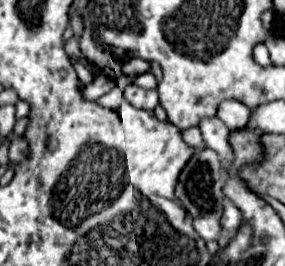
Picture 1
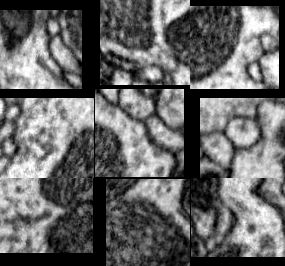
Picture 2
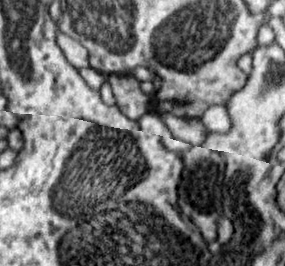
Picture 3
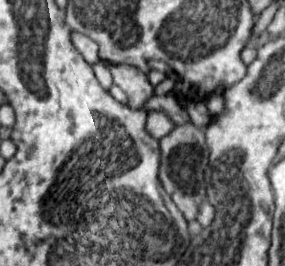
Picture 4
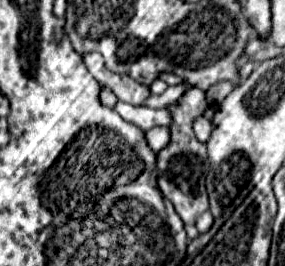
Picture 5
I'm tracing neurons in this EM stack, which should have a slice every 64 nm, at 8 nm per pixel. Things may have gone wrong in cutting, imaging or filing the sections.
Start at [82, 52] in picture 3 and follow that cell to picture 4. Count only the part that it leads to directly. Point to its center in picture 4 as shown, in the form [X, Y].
[89, 49]

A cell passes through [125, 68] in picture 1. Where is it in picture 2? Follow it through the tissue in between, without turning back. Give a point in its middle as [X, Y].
[154, 75]

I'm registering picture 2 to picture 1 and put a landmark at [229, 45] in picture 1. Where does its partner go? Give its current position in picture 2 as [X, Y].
[225, 63]

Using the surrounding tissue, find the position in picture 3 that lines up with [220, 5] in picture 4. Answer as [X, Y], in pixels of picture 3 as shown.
[212, 14]

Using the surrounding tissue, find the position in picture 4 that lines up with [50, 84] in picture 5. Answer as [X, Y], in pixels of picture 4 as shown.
[53, 95]

